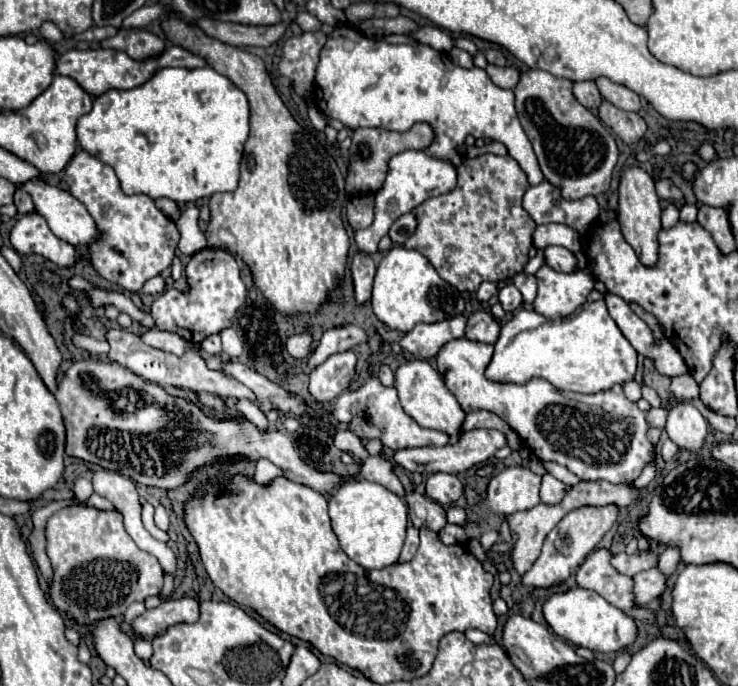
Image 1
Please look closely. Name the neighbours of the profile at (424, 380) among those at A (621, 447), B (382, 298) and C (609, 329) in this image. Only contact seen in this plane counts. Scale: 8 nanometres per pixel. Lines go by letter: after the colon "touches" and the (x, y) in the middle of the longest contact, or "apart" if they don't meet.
A: touches (449, 390)
B: apart
C: apart

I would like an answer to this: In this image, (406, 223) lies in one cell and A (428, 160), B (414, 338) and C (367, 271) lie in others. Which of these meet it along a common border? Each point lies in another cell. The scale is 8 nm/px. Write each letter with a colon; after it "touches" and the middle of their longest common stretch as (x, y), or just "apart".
A: touches (395, 220)
B: apart
C: apart

